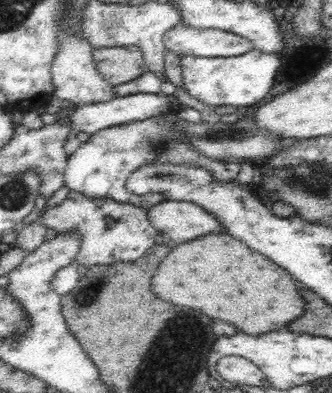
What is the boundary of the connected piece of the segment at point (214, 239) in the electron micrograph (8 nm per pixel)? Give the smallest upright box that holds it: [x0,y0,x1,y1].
[151,233,305,336]

